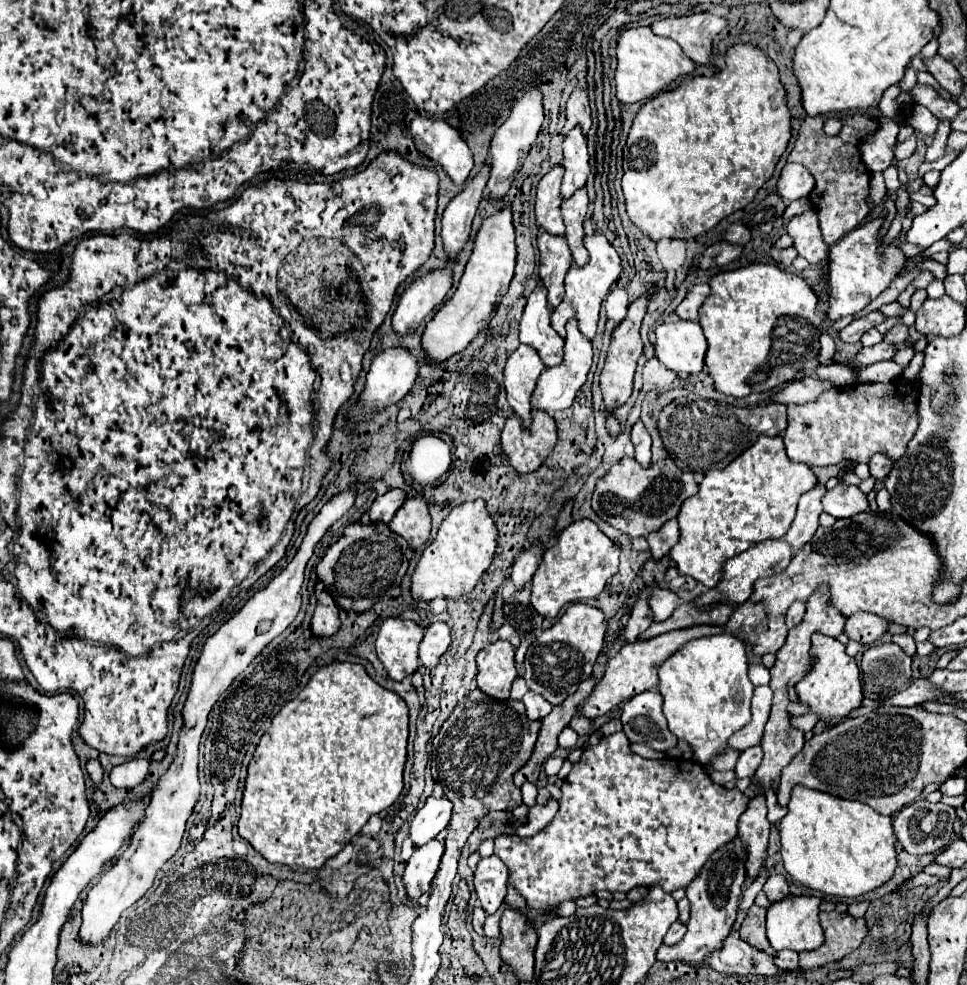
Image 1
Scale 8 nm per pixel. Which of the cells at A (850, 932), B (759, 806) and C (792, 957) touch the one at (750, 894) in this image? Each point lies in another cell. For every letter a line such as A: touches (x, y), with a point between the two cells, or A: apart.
A: apart
B: touches (756, 877)
C: apart

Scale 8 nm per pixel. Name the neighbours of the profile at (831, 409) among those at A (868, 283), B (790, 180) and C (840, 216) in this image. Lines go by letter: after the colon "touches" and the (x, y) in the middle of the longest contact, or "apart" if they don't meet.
A: apart
B: apart
C: apart

